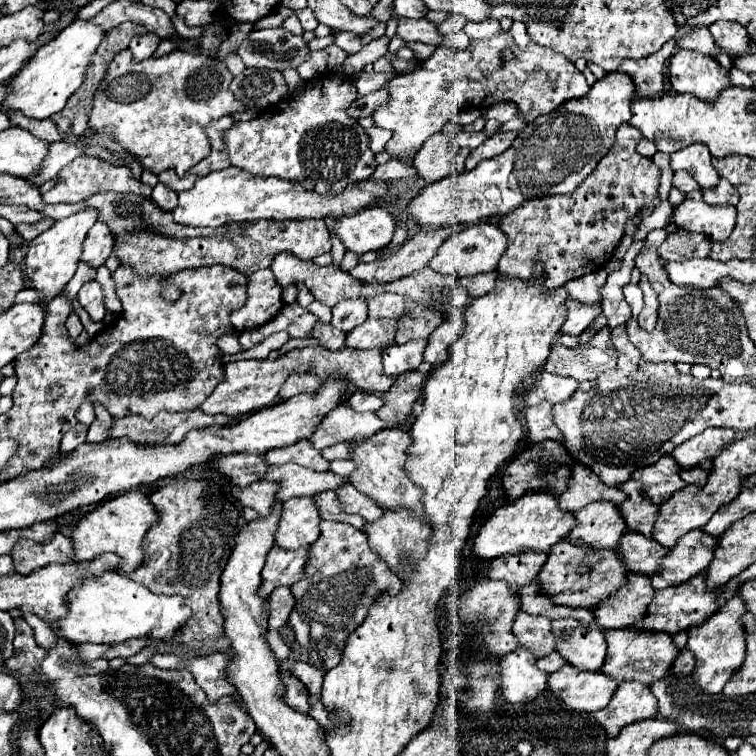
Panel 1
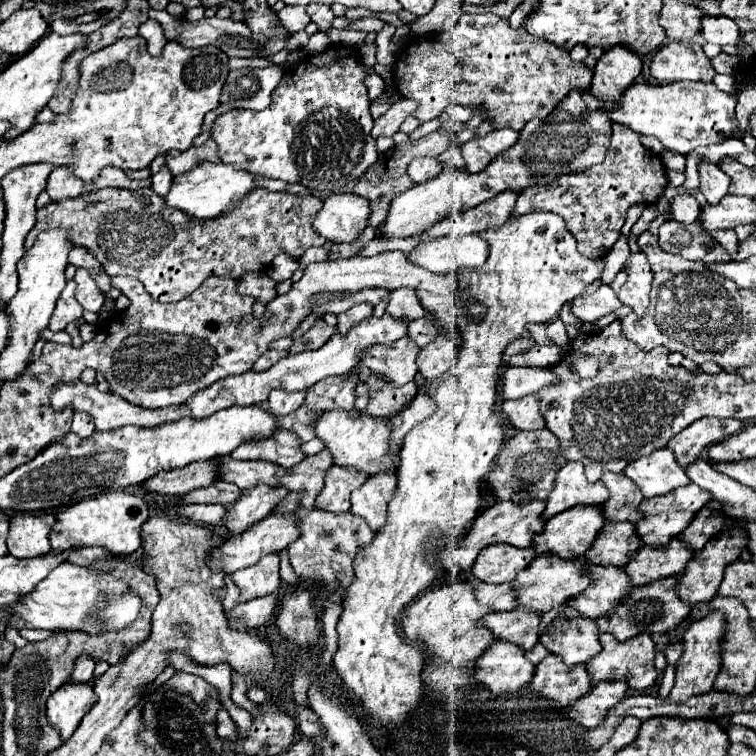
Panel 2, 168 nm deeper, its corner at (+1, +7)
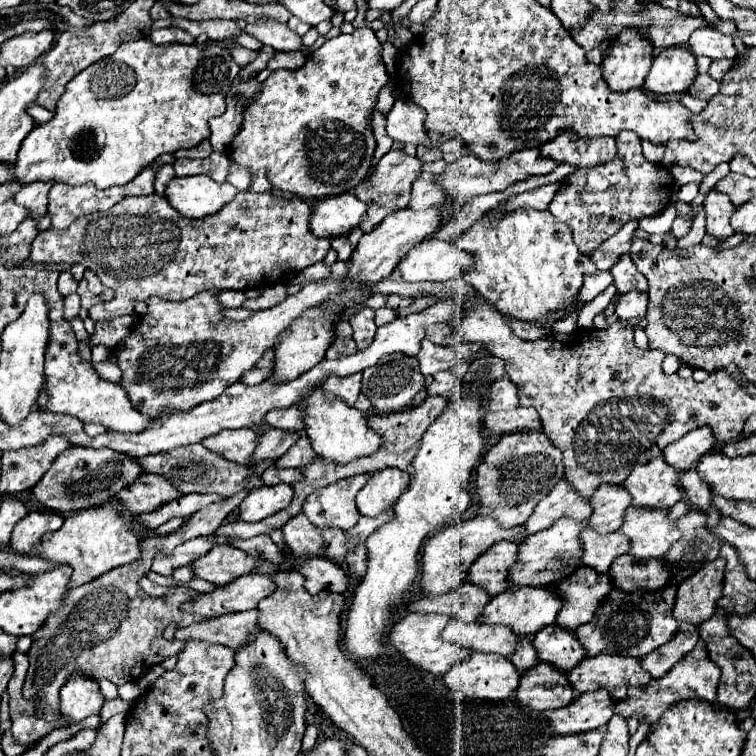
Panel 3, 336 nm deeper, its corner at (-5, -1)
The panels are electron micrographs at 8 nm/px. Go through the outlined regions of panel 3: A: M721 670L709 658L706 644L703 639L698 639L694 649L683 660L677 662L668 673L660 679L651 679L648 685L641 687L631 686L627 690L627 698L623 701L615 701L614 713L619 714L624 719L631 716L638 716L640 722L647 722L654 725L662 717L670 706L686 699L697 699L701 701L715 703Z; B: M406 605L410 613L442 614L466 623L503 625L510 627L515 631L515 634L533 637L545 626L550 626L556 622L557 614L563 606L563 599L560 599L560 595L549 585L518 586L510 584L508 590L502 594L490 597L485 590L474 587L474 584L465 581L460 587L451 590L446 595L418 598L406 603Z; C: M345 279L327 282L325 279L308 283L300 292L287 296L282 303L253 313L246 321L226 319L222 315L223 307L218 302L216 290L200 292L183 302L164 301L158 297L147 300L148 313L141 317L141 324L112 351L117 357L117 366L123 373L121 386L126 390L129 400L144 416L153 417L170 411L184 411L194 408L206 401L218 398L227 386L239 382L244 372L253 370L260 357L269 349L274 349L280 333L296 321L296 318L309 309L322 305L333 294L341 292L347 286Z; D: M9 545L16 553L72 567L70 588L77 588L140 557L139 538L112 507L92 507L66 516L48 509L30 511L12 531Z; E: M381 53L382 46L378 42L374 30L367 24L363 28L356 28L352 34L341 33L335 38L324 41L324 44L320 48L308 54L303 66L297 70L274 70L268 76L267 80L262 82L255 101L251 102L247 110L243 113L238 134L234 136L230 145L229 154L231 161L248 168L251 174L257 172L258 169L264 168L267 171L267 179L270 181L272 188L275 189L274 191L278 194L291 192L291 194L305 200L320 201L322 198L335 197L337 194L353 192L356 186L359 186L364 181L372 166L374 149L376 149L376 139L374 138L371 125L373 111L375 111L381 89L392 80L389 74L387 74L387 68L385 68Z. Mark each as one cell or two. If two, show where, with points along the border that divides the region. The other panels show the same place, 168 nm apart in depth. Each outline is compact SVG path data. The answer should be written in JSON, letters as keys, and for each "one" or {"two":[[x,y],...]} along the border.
{"A":"one","B":{"two":[[491,597],[483,607],[476,619],[477,621]]},"C":"one","D":{"two":[[65,516],[60,527],[48,532],[29,551],[29,554]]},"E":"one"}

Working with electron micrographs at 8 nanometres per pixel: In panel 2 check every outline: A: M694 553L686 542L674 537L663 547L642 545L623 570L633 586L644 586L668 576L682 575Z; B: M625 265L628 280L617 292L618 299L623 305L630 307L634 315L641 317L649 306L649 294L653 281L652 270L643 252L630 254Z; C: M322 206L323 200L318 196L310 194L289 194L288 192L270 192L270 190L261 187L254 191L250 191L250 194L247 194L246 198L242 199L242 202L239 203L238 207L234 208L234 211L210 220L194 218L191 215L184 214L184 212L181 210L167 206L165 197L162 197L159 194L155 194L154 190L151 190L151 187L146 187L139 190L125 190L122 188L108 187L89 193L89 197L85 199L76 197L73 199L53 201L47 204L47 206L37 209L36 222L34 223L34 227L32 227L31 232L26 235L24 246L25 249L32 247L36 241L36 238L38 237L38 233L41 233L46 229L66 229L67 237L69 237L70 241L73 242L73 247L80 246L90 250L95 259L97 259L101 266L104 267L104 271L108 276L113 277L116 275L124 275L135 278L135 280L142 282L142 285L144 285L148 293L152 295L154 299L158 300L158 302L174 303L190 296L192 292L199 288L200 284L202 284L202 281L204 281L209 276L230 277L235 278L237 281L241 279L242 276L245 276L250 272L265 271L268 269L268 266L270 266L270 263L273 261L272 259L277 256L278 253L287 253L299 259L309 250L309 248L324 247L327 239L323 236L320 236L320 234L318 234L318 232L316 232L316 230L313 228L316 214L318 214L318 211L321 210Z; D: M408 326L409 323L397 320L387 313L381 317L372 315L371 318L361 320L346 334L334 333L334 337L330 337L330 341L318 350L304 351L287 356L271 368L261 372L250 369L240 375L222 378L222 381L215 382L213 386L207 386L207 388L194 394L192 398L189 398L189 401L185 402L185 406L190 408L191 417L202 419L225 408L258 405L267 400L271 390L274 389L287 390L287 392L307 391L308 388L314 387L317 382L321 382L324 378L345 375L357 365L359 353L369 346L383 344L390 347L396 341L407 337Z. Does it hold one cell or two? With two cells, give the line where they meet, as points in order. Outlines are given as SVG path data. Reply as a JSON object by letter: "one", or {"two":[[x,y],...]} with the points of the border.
{"A":"one","B":"one","C":"one","D":"one"}

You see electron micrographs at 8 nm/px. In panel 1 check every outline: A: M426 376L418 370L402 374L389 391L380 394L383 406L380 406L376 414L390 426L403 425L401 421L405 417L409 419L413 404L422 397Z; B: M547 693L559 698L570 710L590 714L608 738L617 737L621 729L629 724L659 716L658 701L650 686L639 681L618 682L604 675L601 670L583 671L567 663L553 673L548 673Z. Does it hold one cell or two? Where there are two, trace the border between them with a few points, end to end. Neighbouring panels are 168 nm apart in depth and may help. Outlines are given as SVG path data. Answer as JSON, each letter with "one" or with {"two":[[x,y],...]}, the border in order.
{"A":"one","B":{"two":[[620,682],[610,696],[608,703],[603,708],[595,710],[590,714]]}}

